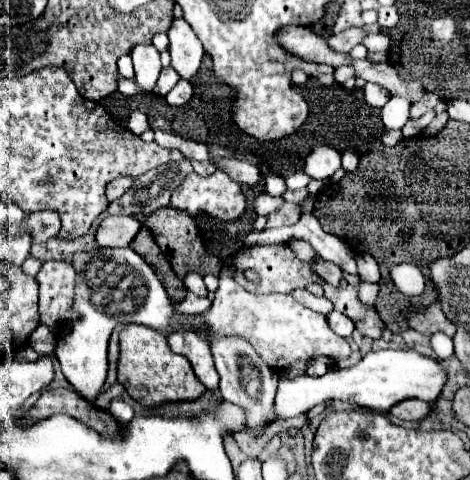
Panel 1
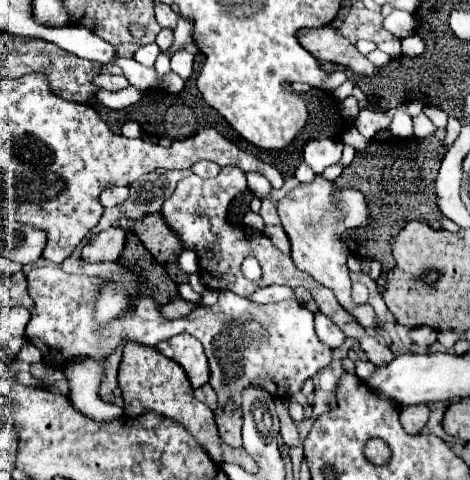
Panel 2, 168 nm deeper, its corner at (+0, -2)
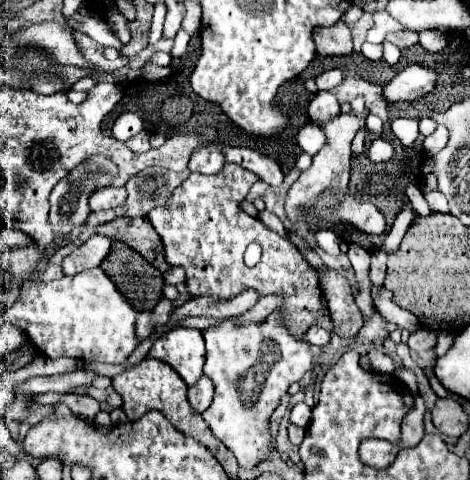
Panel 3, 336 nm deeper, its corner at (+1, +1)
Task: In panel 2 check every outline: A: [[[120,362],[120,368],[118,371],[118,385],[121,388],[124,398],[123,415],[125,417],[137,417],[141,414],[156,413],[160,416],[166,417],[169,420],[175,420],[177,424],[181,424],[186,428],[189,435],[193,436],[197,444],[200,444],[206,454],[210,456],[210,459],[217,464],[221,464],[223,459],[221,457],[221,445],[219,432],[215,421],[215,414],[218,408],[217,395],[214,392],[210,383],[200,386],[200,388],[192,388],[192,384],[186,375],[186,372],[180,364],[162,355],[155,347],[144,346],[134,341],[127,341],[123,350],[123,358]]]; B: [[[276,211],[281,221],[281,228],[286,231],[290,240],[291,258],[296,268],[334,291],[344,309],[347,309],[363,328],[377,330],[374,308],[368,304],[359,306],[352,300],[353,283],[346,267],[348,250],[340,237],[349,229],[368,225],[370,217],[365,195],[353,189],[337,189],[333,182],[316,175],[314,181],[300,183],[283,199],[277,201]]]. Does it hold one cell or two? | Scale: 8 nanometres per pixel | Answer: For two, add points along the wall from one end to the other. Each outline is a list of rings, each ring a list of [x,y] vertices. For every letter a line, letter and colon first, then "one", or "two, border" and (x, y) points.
A: two, border (195, 389), (192, 392), (193, 395), (213, 410)
B: one

